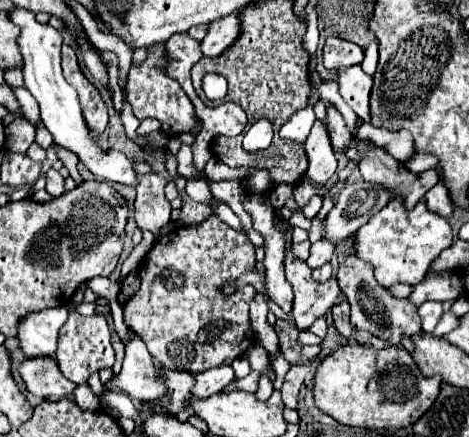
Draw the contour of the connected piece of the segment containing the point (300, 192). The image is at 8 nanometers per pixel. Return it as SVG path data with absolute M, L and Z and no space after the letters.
M299 183L297 185L297 193L295 193L295 201L303 207L313 195L325 195L325 187L313 187L313 185L309 185L309 183Z

